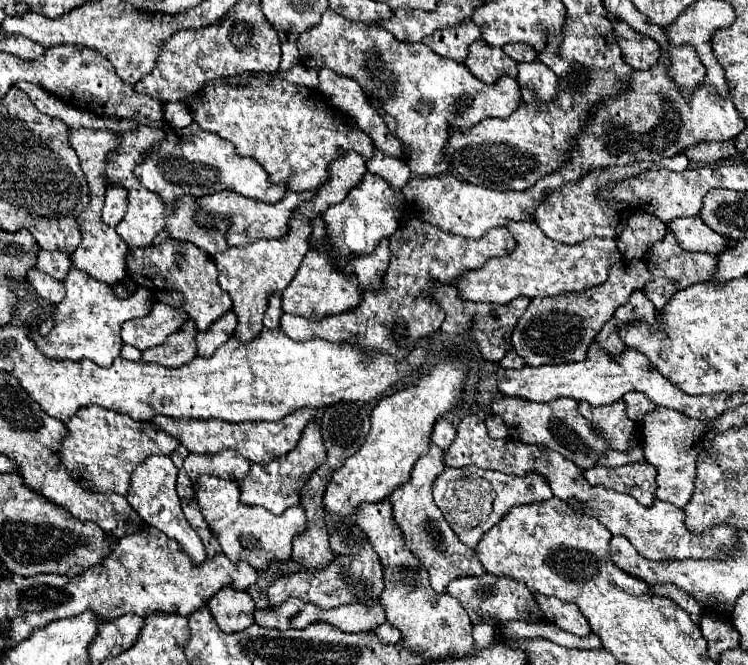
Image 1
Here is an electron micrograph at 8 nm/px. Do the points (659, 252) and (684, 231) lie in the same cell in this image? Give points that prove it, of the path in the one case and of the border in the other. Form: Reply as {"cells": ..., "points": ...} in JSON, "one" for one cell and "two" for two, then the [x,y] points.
{"cells":"two","points":[[667,232],[674,234],[674,237],[676,238],[678,245],[680,245],[680,247],[684,251],[689,251],[690,253],[707,253],[717,256]]}

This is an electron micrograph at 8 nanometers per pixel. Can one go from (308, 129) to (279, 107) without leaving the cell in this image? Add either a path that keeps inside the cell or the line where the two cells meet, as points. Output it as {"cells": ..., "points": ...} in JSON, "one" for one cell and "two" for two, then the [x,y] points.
{"cells":"one","points":[[306,118],[294,113]]}

